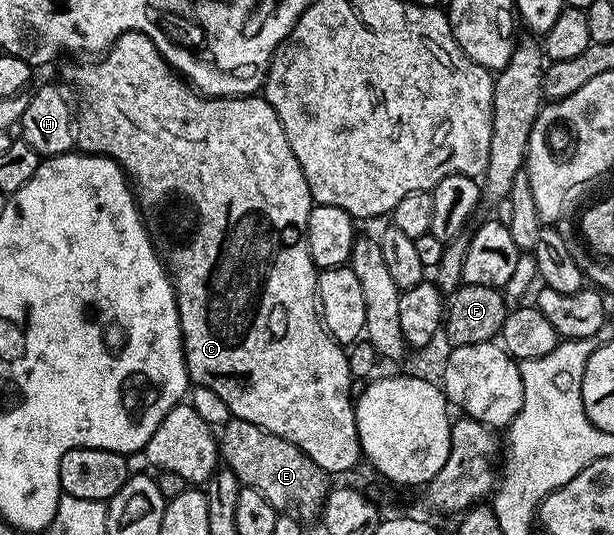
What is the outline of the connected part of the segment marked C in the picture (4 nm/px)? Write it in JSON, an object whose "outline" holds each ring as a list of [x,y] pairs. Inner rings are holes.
{"outline":[[[125,31],[99,59],[102,59],[99,63],[86,61],[83,67],[74,67],[70,71],[70,79],[78,86],[78,95],[82,98],[82,104],[76,107],[76,147],[87,155],[106,155],[109,159],[115,159],[130,180],[138,210],[142,212],[142,221],[154,242],[154,250],[162,256],[174,285],[182,330],[182,352],[186,358],[189,382],[207,387],[230,410],[229,414],[233,418],[252,421],[252,425],[260,425],[260,429],[276,433],[276,437],[284,437],[284,441],[292,441],[292,445],[312,457],[312,461],[316,461],[316,465],[320,465],[320,469],[331,476],[352,470],[363,454],[354,416],[355,400],[350,395],[352,378],[349,361],[347,352],[322,326],[318,309],[319,268],[315,267],[308,253],[306,240],[306,226],[312,206],[310,190],[304,169],[300,169],[300,161],[296,161],[296,153],[292,153],[292,145],[288,145],[288,137],[284,137],[284,125],[280,125],[276,109],[272,109],[270,102],[258,93],[211,97],[195,91],[167,63],[154,42],[139,31]]]}

